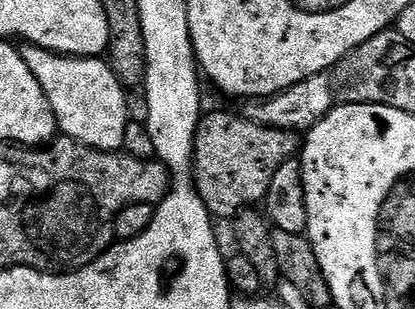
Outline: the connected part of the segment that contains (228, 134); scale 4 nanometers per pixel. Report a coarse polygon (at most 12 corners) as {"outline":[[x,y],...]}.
{"outline":[[202,114],[193,181],[210,215],[256,208],[296,134]]}

